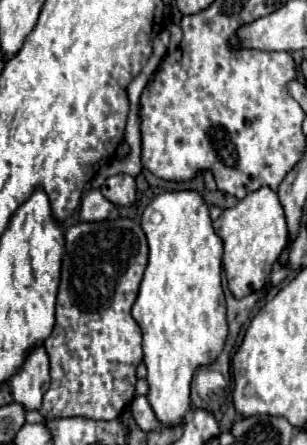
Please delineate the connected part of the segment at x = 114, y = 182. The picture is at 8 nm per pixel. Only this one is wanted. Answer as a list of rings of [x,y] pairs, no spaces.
[[[130,174],[110,176],[100,190],[116,206],[130,206],[136,200],[136,180]]]

